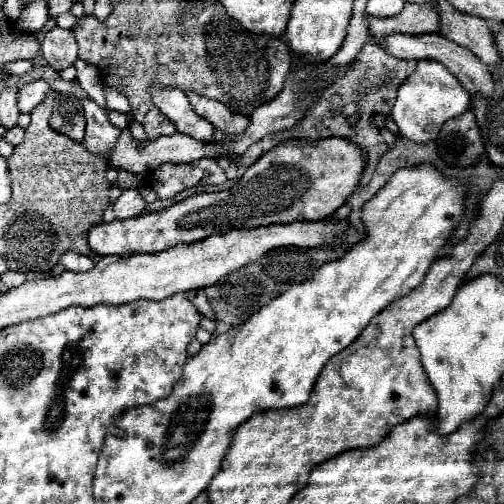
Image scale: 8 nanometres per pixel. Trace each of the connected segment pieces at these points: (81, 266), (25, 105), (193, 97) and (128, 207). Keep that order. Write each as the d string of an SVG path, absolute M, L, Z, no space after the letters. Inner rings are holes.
M75 252L63 254L61 264L65 266L65 270L71 270L71 272L87 272L87 270L91 270L91 266L95 266L95 262L89 256L75 254Z
M29 82L19 90L19 110L21 112L31 112L39 102L45 100L45 96L51 92L49 86L45 86L45 82Z
M185 92L193 110L209 120L215 128L223 130L225 134L239 134L247 126L247 116L241 116L237 112L231 112L223 102L211 100L207 96L195 94L195 92Z
M127 188L127 190L123 190L121 196L115 200L113 210L115 210L115 216L117 216L119 220L133 218L133 216L143 214L143 210L145 210L145 200L143 200L143 196L139 194L137 188Z

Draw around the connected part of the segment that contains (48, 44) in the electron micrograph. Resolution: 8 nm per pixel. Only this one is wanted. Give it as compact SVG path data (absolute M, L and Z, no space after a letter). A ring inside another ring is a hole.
M59 26L49 30L41 42L41 54L47 60L47 64L55 70L71 66L77 58L77 46L75 46L73 32L59 28Z

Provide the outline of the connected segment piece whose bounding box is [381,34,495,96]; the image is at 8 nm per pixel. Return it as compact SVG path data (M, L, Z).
M393 34L391 40L385 40L381 44L381 48L391 52L395 58L403 58L403 60L435 60L435 62L441 62L447 70L451 70L459 78L463 88L469 90L471 94L483 92L483 96L491 96L491 92L495 88L495 82L493 82L493 76L491 76L487 64L483 64L471 50L467 50L467 48L447 40L447 38L441 38L439 34L419 34L419 36Z

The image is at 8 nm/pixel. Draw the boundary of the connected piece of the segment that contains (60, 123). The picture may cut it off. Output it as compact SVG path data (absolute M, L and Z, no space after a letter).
M57 94L53 100L53 114L49 124L53 130L81 142L85 134L85 118L83 118L81 100L75 98L73 94Z

